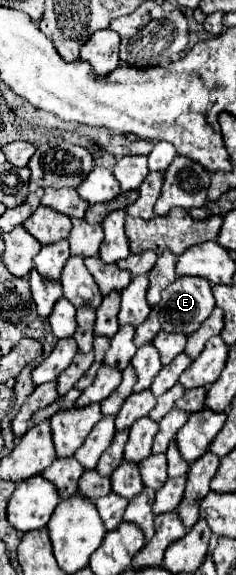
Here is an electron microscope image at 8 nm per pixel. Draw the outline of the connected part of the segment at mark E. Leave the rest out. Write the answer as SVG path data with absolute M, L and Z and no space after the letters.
M178 277L166 291L162 291L158 309L164 333L182 333L188 337L214 309L212 285L200 277Z

